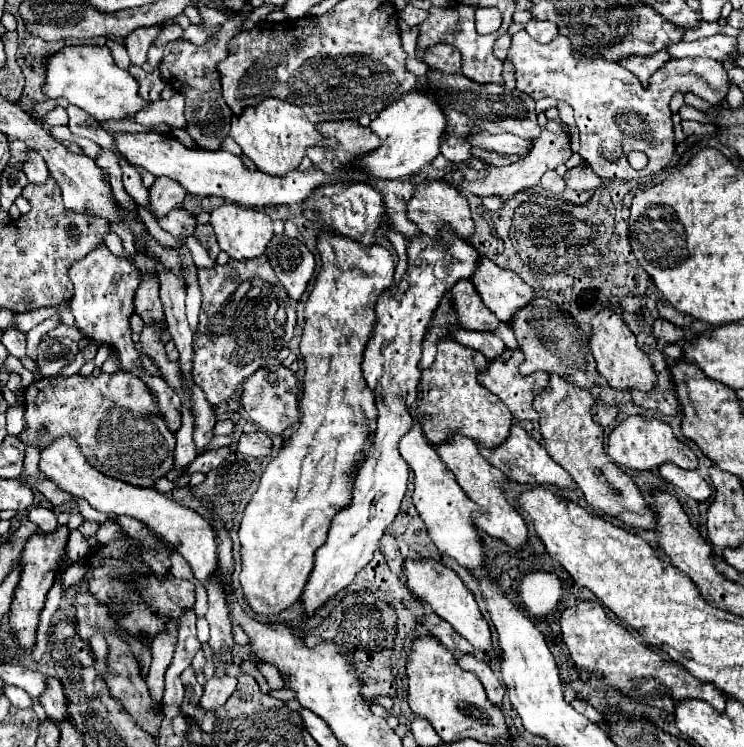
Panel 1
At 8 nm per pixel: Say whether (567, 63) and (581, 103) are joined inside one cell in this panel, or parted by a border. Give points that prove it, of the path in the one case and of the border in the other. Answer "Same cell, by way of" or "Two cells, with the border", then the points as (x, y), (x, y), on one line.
Same cell, by way of (576, 87)

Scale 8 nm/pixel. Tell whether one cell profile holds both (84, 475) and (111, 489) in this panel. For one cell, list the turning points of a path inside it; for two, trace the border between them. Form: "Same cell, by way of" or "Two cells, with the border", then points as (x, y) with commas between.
Same cell, by way of (97, 486)

